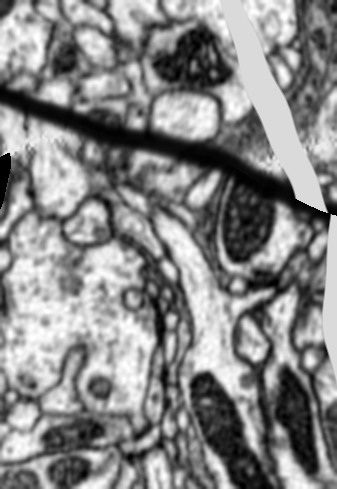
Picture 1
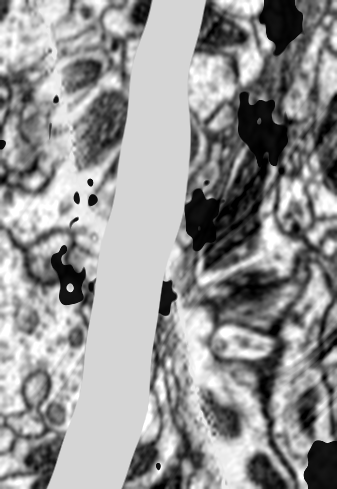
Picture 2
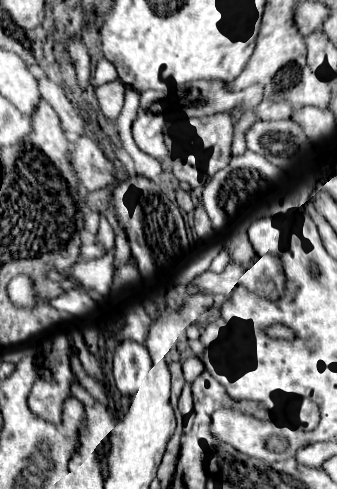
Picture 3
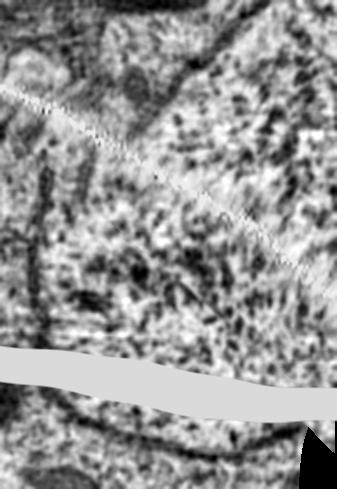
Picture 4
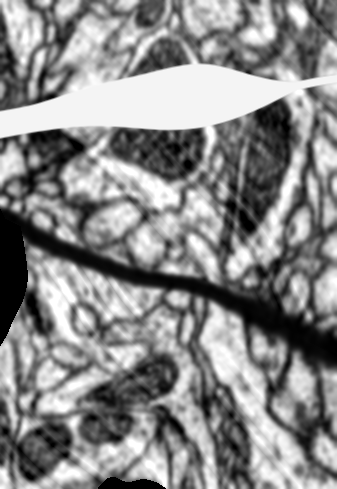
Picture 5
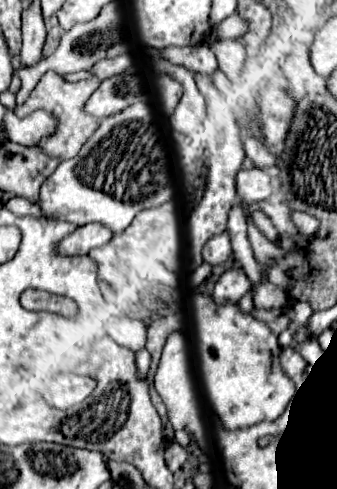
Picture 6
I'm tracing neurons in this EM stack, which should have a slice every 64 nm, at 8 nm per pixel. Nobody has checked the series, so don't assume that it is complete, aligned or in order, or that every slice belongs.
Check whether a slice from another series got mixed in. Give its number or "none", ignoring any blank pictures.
4

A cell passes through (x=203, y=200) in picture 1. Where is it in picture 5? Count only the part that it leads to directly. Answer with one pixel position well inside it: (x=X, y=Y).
(x=223, y=191)

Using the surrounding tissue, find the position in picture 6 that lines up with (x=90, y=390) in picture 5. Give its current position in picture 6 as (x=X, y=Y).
(x=35, y=425)

